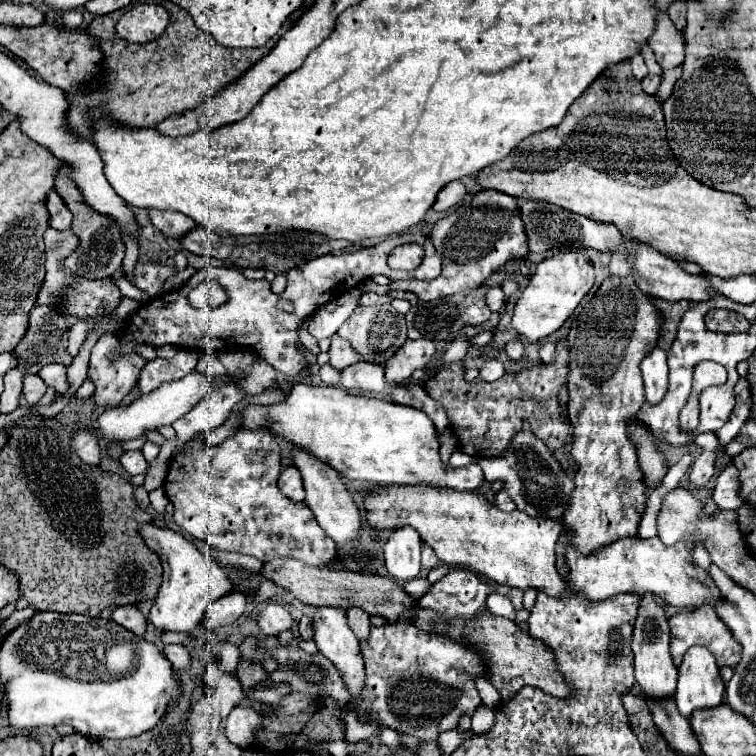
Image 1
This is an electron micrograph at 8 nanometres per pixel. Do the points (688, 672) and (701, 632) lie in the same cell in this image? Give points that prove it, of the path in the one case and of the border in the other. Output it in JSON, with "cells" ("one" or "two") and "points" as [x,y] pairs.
{"cells":"two","points":[[678,668],[682,663],[685,653],[691,647],[697,645],[702,645],[709,649],[720,668]]}

